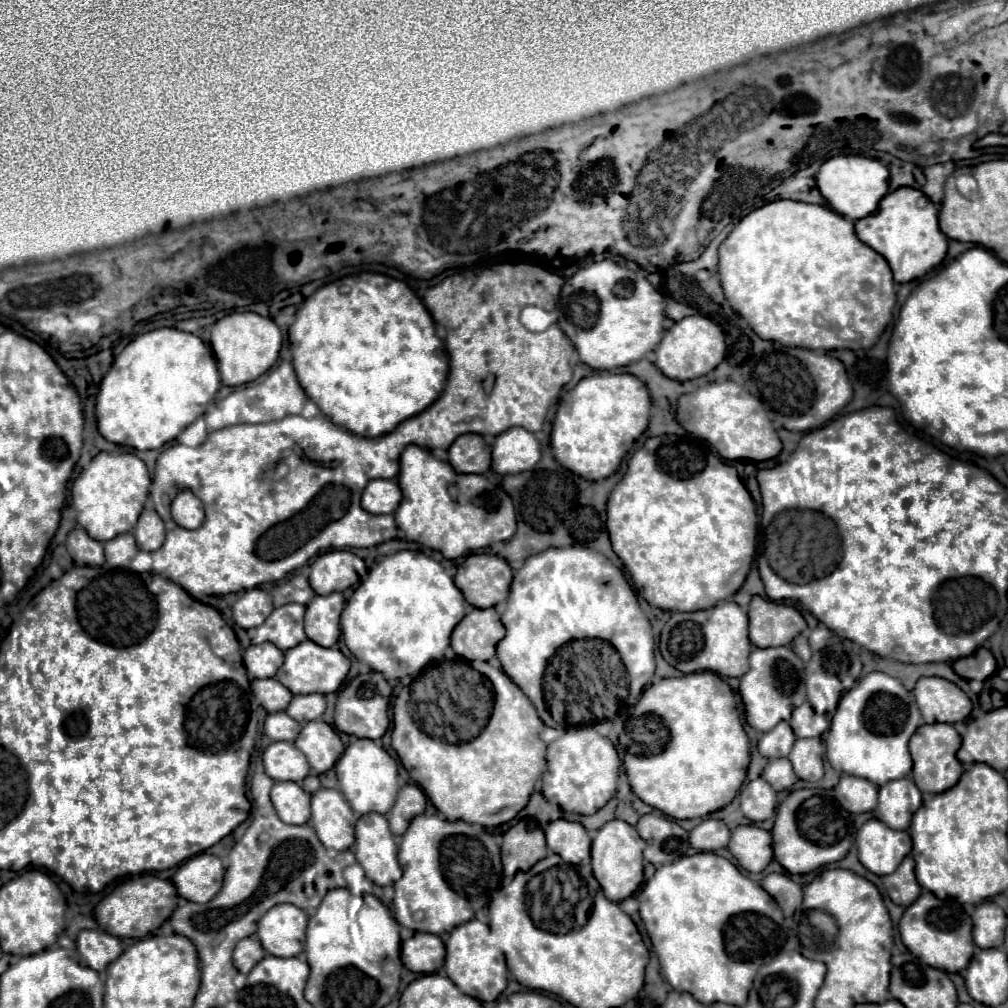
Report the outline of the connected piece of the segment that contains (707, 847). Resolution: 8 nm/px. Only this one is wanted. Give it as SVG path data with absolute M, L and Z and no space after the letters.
M707 818L691 830L689 844L699 852L715 852L715 850L727 846L729 834L731 834L729 828L721 820Z

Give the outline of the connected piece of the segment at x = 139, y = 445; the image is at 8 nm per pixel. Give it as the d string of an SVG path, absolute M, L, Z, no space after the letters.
M177 328L151 330L129 342L125 350L115 358L111 370L103 376L95 406L99 432L105 440L135 450L161 448L163 444L175 440L191 422L205 414L207 406L219 390L219 384L221 378L215 354L201 338L189 332L181 332Z

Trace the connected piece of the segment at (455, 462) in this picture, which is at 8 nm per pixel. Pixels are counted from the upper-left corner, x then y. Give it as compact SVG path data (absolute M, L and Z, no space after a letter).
M463 434L449 448L449 464L461 474L485 474L491 466L491 448L479 434Z

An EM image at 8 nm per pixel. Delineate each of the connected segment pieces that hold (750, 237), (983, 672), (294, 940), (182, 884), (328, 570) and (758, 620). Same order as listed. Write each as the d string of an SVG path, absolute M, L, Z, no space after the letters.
M777 200L753 210L733 228L729 238L719 246L717 270L725 298L729 300L731 308L749 322L759 338L777 340L785 346L789 344L811 350L867 348L871 344L871 340L867 338L841 340L841 328L833 322L833 316L839 316L839 310L843 310L841 304L855 304L851 302L851 298L859 298L861 302L869 302L869 314L885 314L887 322L895 304L893 276L887 260L883 260L883 256L879 256L855 236L851 220L817 204Z
M979 648L973 656L955 660L953 670L965 680L987 680L995 672L995 658L987 648Z
M277 904L259 920L257 936L269 954L291 958L299 956L305 948L305 928L307 914L301 908Z
M197 854L177 868L173 884L181 898L205 904L219 892L223 884L223 874L225 870L217 856Z
M331 550L319 554L311 564L311 588L319 594L343 592L360 581L354 568L366 568L365 562L349 550Z
M753 596L749 604L749 640L757 648L787 646L805 628L807 624L795 608Z

